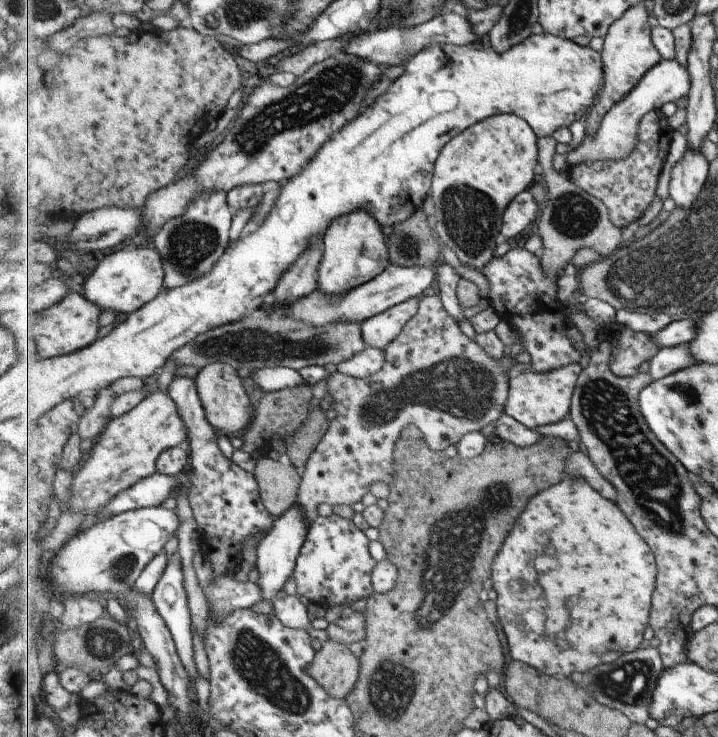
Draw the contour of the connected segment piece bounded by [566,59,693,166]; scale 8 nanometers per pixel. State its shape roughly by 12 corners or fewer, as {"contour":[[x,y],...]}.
{"contour":[[662,59],[606,114],[568,166],[625,160],[651,110],[689,96],[693,78]]}

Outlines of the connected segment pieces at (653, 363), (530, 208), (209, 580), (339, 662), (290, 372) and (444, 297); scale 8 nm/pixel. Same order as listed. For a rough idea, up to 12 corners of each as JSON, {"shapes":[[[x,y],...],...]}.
{"shapes":[[[690,344],[665,347],[649,360],[654,381],[700,364]],[[529,190],[504,213],[503,239],[521,235],[539,214]],[[197,550],[191,558],[209,617],[264,599],[260,584],[215,579],[211,563]],[[329,639],[309,671],[331,696],[347,699],[360,681],[360,658]],[[290,367],[251,372],[256,395],[303,387],[305,381]],[[441,262],[438,284],[445,310],[466,319],[457,296],[459,269]]]}

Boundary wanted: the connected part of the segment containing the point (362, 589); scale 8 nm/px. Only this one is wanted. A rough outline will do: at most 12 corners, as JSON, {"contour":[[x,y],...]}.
{"contour":[[318,516],[293,576],[311,603],[375,593],[372,542],[353,520]]}

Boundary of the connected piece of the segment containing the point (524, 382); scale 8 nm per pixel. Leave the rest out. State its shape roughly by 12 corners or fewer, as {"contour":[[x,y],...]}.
{"contour":[[584,369],[509,380],[506,414],[529,429],[569,417]]}

